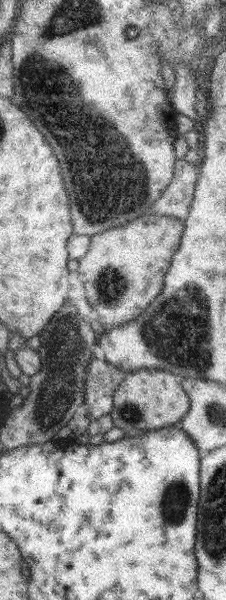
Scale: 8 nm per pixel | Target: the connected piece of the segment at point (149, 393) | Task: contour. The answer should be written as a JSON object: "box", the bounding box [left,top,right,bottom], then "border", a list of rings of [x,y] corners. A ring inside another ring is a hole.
{"box":[110,368,190,434],"border":[[[157,368],[127,372],[114,392],[113,410],[110,413],[114,427],[130,434],[134,428],[152,431],[181,422],[190,410],[190,402],[177,377]]]}

